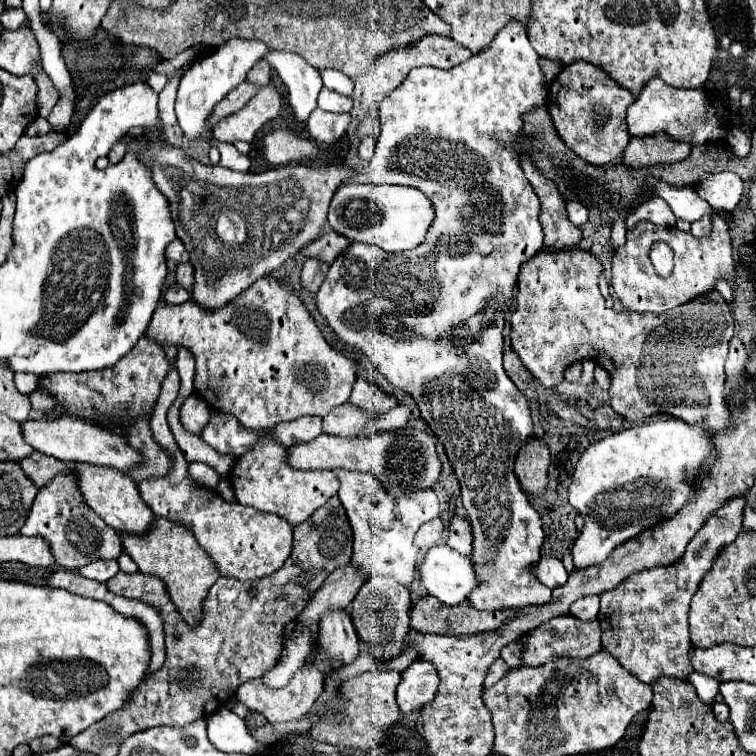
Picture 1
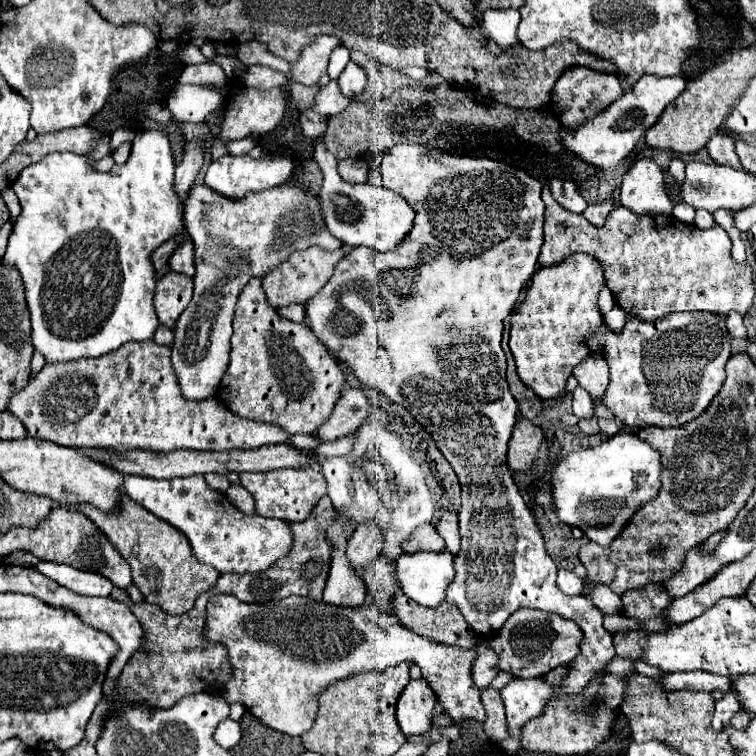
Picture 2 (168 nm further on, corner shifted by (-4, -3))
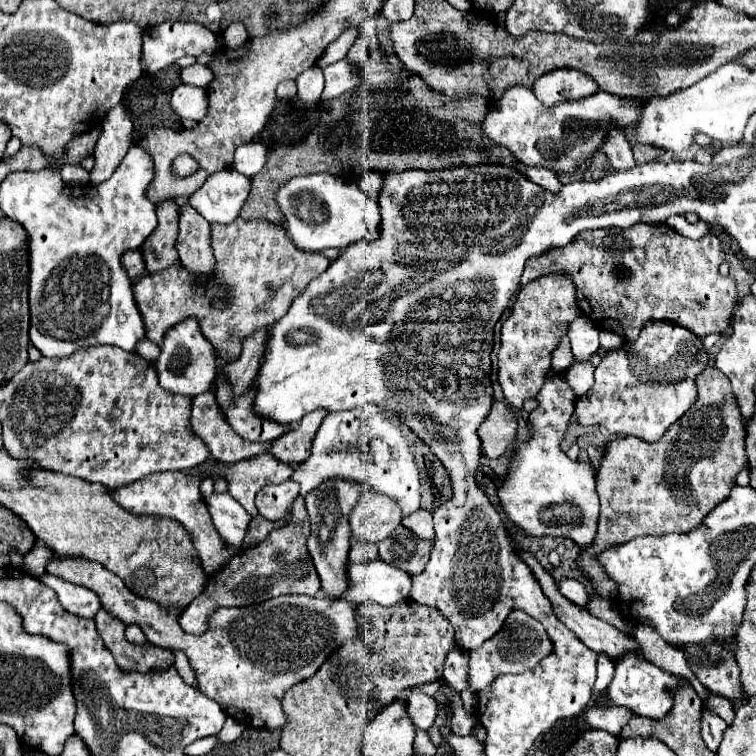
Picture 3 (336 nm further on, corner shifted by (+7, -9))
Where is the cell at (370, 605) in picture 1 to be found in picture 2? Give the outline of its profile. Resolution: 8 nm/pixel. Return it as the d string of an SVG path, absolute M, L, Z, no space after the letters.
M379 554L375 558L375 562L371 562L365 572L363 578L367 582L367 600L375 602L375 606L381 612L391 614L389 608L389 598L397 592L395 588L395 578L391 576L391 560L383 554Z

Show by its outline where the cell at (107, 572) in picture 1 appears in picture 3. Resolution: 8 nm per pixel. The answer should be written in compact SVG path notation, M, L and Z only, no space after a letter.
M42 574L42 576L38 576L38 580L44 586L48 584L58 594L60 604L76 616L94 618L96 612L100 610L100 600L96 598L96 594L92 594L92 590L84 590L84 586L76 586L72 582L62 582L62 578L56 578L52 574Z

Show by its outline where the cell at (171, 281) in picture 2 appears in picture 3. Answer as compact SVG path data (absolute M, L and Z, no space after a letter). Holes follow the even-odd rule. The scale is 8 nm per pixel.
M238 218L232 224L212 224L212 250L216 256L216 268L208 276L208 290L206 274L196 276L184 266L146 274L134 284L134 300L144 318L146 336L158 346L162 346L162 336L168 328L186 316L196 316L202 334L214 344L218 358L236 360L240 356L240 340L278 322L280 316L288 312L294 298L330 266L330 260L318 252L296 250L296 246L288 242L282 226L262 220L246 222ZM218 282L232 288L230 306L222 308L218 302L214 294Z

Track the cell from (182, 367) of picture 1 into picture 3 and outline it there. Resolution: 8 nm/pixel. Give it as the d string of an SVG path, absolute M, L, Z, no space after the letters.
M184 318L184 322L178 322L172 326L172 330L166 332L162 352L158 360L154 362L154 368L158 372L160 386L172 394L182 394L188 398L194 398L214 384L218 364L216 364L216 352L214 346L200 334L200 322L196 318Z

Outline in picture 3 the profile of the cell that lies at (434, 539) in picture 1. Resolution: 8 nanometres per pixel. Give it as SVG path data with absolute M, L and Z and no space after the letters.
M398 526L384 542L378 542L378 550L384 562L408 574L420 574L428 564L432 544L420 540L408 528Z

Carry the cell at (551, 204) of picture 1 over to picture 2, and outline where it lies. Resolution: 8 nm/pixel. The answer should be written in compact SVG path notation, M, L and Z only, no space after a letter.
M543 188L543 202L547 204L545 212L545 244L539 254L541 266L553 266L565 260L567 256L575 252L585 252L593 256L605 276L605 286L613 292L615 302L621 310L625 310L629 316L641 318L641 320L657 320L671 312L713 312L719 316L727 316L731 310L739 312L741 316L747 314L747 310L753 306L755 296L755 282L751 274L751 266L737 264L731 258L731 240L727 232L721 226L713 226L709 230L699 230L697 226L683 224L675 216L647 216L647 214L635 214L629 212L629 208L615 210L605 226L595 228L589 224L581 214L567 212L561 204L555 202L549 188Z

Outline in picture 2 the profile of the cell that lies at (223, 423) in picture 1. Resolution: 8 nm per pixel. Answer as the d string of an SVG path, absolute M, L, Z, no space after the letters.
M127 342L119 350L99 358L79 358L73 362L45 364L29 384L15 392L7 404L31 438L49 440L61 446L79 450L111 450L113 454L125 454L129 450L149 452L173 452L173 450L251 450L263 444L285 444L289 434L273 424L259 424L235 416L229 408L219 404L215 398L187 400L183 398L177 376L169 360L171 348L149 342Z

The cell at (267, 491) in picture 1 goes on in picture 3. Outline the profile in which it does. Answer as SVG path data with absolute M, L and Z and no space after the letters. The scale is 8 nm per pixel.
M286 480L282 484L264 486L264 490L256 494L256 508L262 518L270 522L278 522L286 518L298 494L300 494L300 486L296 486L296 482L292 480Z

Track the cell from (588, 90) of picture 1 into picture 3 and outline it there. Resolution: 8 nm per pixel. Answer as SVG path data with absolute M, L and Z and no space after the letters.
M552 70L550 74L544 74L534 84L534 94L544 106L554 106L560 102L580 100L596 94L600 88L588 74L580 74L580 70Z

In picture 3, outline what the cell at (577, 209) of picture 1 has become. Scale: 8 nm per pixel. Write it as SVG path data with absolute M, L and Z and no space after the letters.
M534 166L534 168L528 168L526 170L526 178L532 180L534 184L546 188L548 192L552 194L558 194L560 192L560 180L556 178L556 174L552 170L546 170L546 168L540 168L540 166Z

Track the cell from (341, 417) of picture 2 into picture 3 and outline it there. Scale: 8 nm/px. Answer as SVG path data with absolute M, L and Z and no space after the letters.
M314 410L312 414L306 414L296 426L292 426L284 436L280 436L276 442L272 442L270 454L274 454L282 462L304 462L312 448L312 438L316 436L316 430L320 428L320 422L328 416L328 410Z

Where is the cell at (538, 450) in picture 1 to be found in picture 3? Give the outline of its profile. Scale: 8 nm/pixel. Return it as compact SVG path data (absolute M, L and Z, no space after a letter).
M494 402L490 416L480 426L480 440L482 440L482 452L496 460L500 458L508 446L516 440L518 424L512 414L512 410L504 402Z

